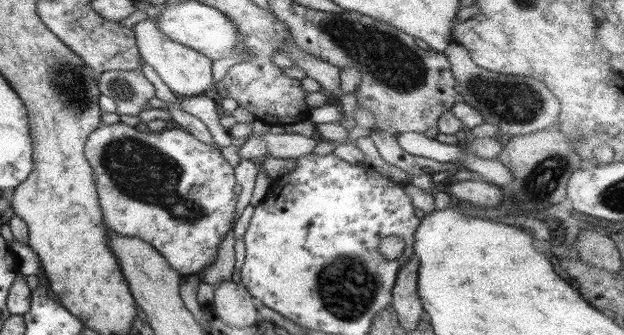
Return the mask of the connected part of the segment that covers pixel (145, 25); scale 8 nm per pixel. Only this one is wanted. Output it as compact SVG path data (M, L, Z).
M152 19L138 21L131 30L139 57L152 67L173 94L184 98L208 91L212 83L211 59L167 38Z

